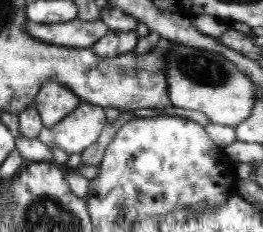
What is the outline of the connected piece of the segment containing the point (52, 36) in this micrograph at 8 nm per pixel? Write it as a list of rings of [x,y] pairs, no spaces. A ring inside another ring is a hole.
[[[80,18],[64,23],[40,24],[26,21],[26,32],[30,36],[67,48],[92,48],[101,37],[108,32],[106,22],[98,19],[94,21],[82,21]]]

